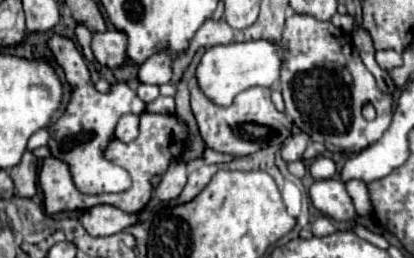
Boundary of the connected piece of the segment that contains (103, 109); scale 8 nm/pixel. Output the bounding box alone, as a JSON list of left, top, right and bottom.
[47,33,145,195]

